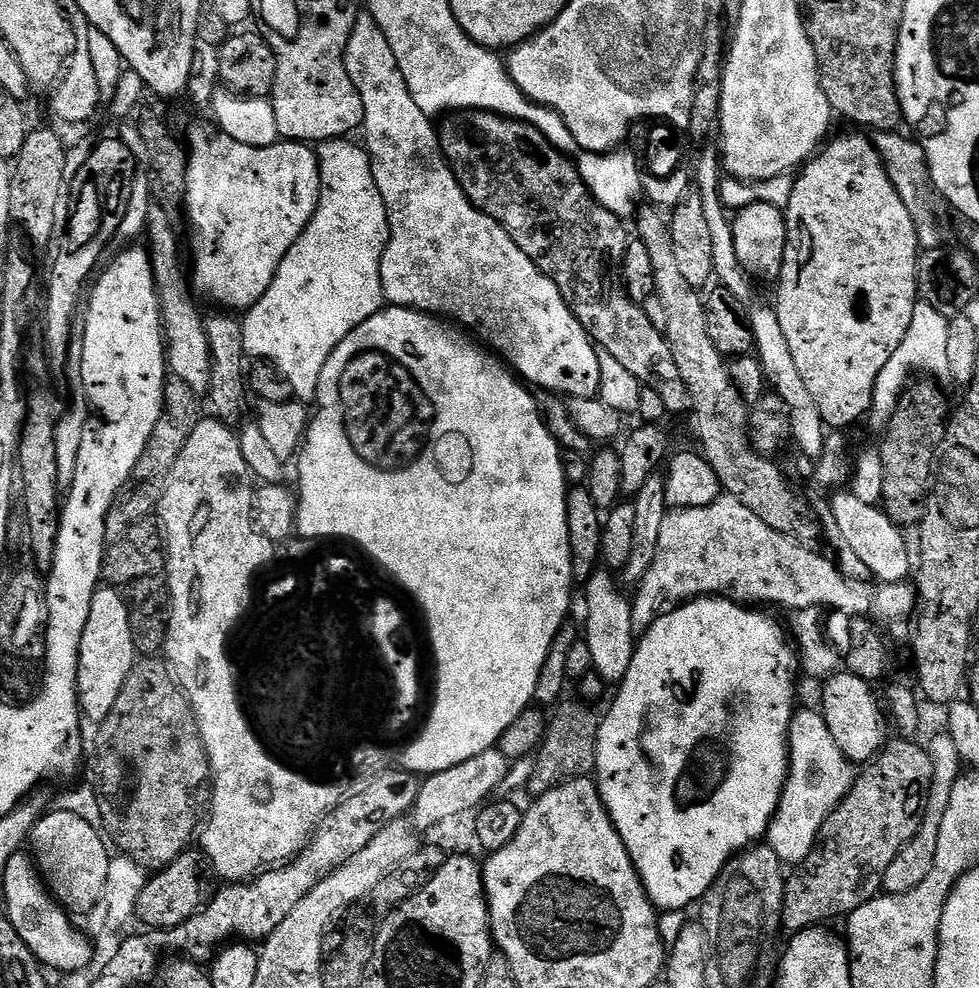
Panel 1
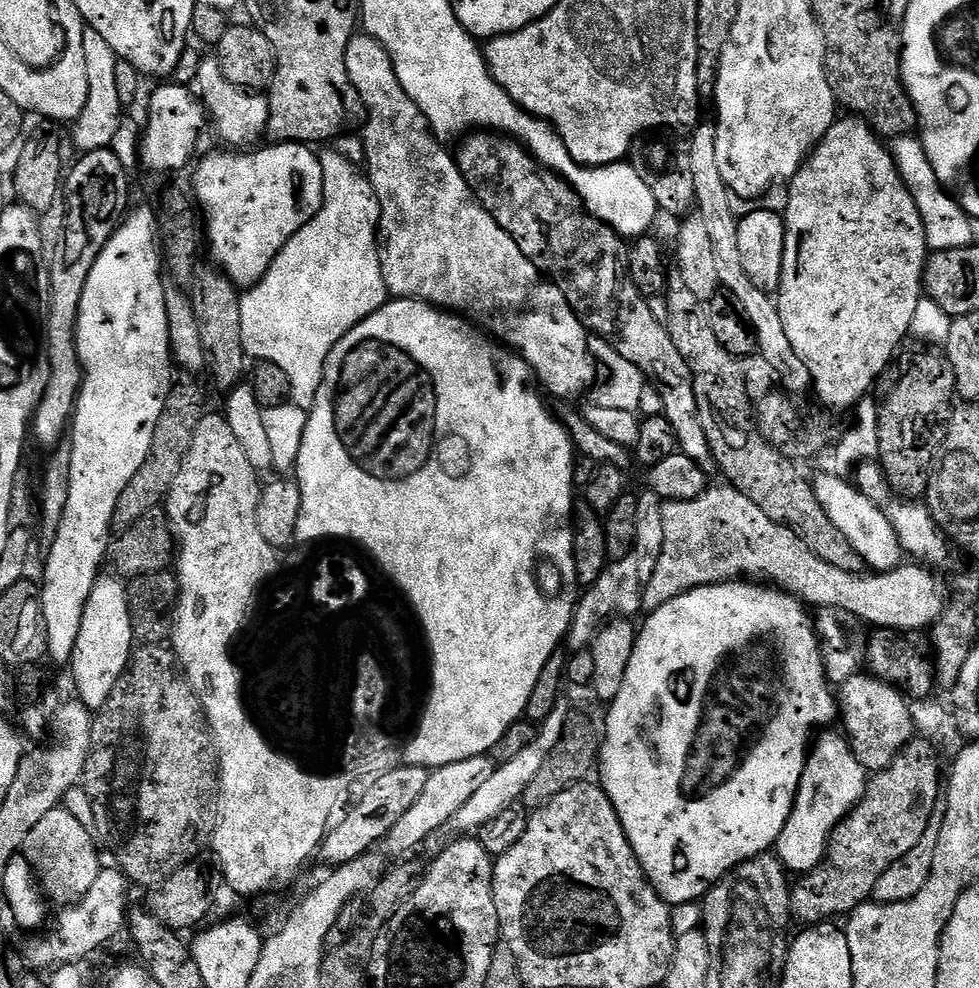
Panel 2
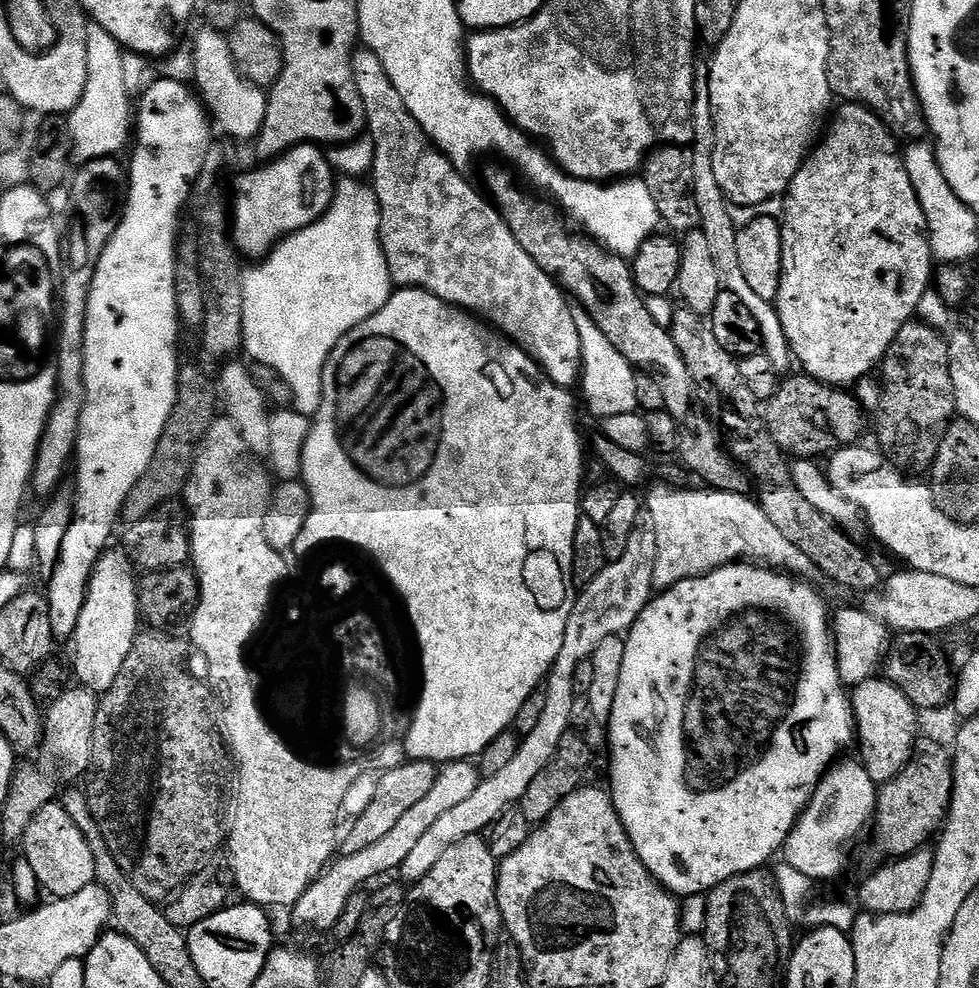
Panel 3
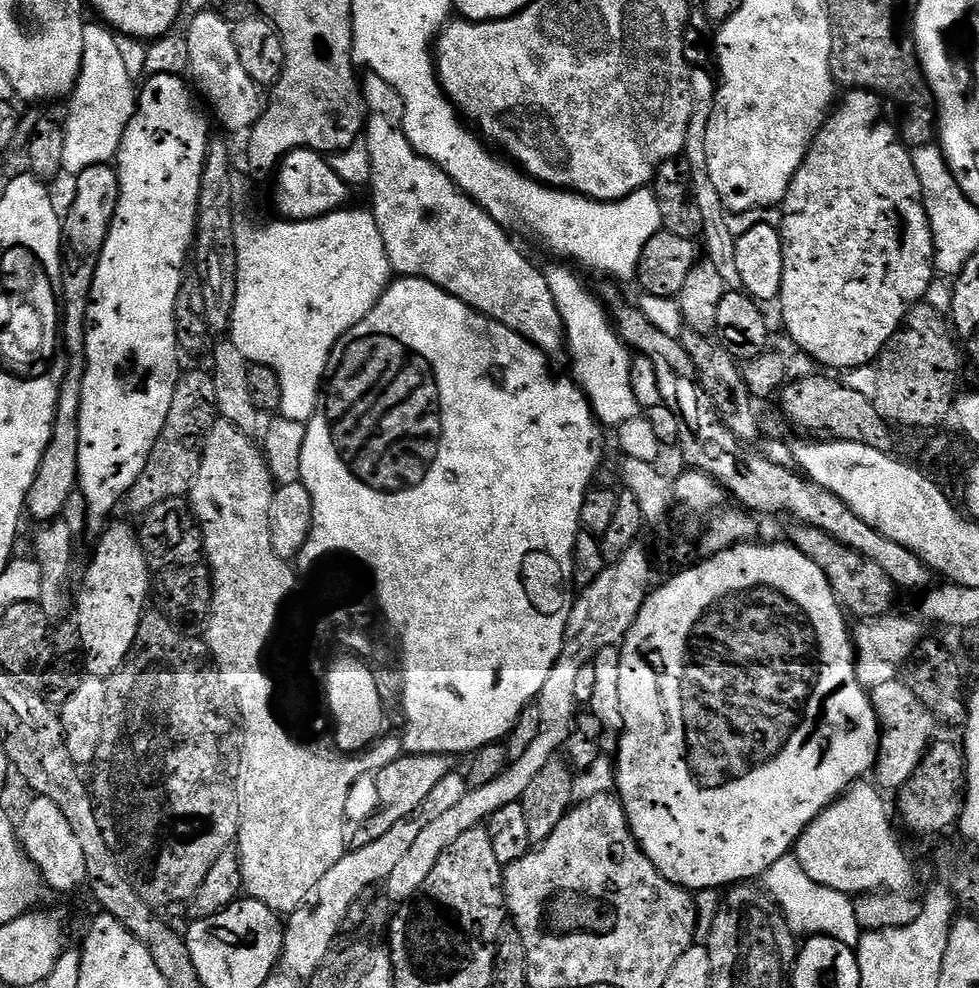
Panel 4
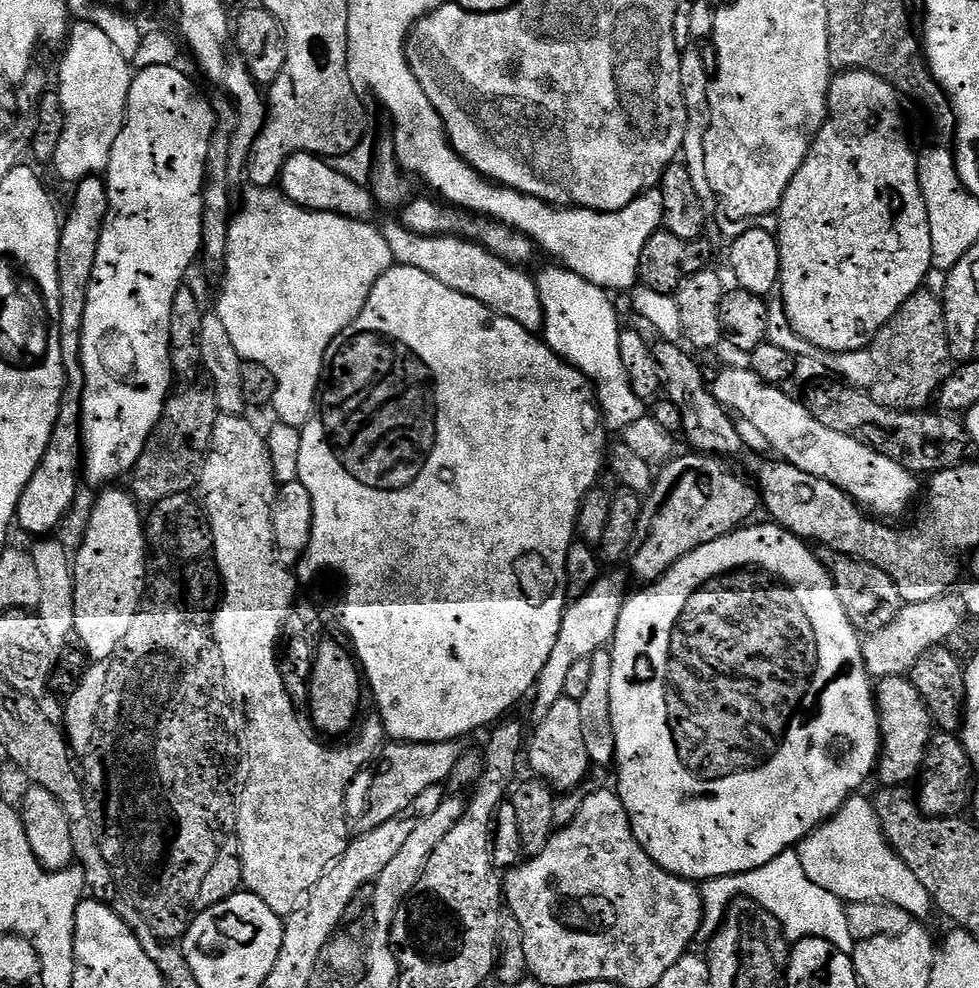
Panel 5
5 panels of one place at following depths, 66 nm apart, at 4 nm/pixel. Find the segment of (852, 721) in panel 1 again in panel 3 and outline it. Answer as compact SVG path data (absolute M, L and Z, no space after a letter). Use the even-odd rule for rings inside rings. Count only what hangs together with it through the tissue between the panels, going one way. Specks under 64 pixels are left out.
M873 678L851 689L852 713L856 715L855 739L860 740L860 756L866 774L877 786L889 784L912 761L916 741L921 735L920 713L890 681Z

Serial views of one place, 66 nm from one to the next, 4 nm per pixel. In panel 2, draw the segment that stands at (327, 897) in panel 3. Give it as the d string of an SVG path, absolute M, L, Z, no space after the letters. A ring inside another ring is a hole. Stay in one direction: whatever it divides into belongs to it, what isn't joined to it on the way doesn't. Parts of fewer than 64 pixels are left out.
M488 754L466 758L462 762L450 762L450 766L431 769L426 778L426 787L422 789L418 802L414 802L414 806L410 806L410 810L406 810L406 814L398 818L394 830L388 832L387 855L400 856L396 858L407 857L404 856L407 852L414 851L427 836L434 835L443 824L451 825L454 814L458 814L458 810L462 810L462 806L470 802L470 797L490 779L490 774L494 774L496 769L497 765Z

